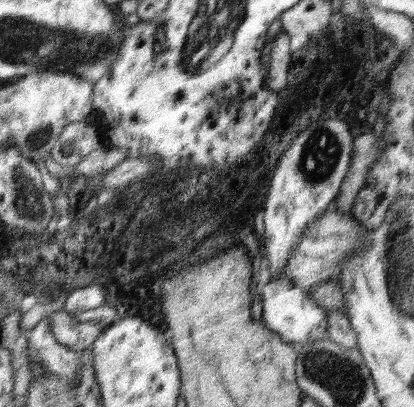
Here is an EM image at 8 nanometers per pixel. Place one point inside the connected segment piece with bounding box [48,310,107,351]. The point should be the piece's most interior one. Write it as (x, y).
(77, 335)

